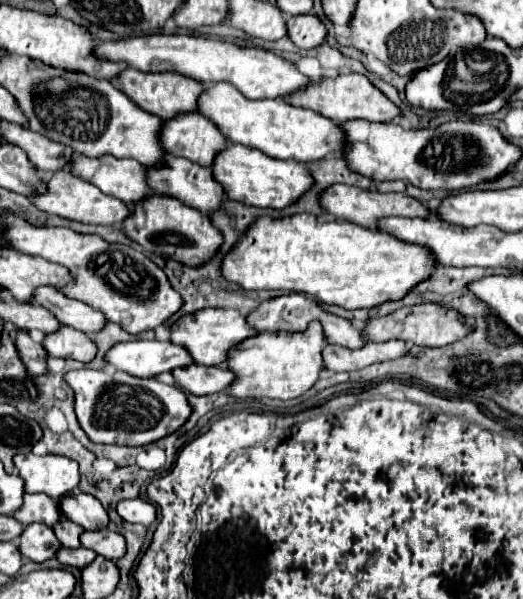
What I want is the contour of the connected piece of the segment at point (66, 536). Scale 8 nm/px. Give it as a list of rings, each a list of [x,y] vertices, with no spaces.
[[[61,517],[57,525],[53,525],[53,531],[63,547],[79,547],[79,535],[83,533],[79,525],[73,525],[67,517]]]

